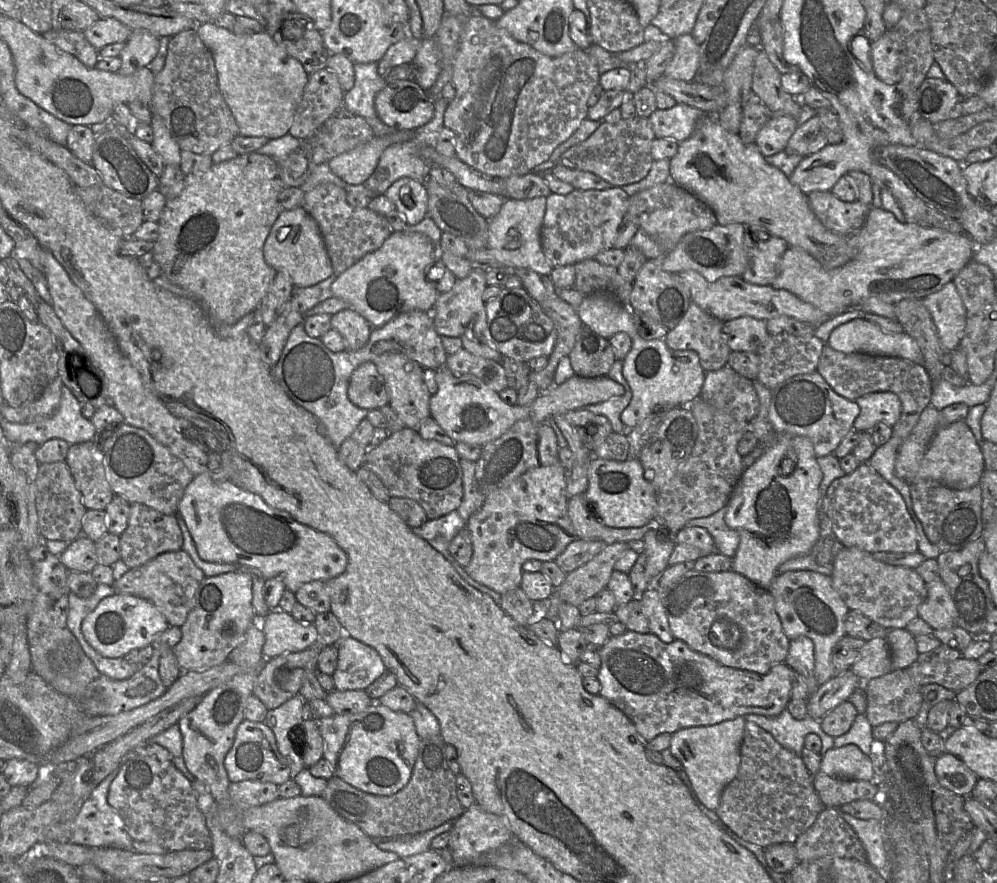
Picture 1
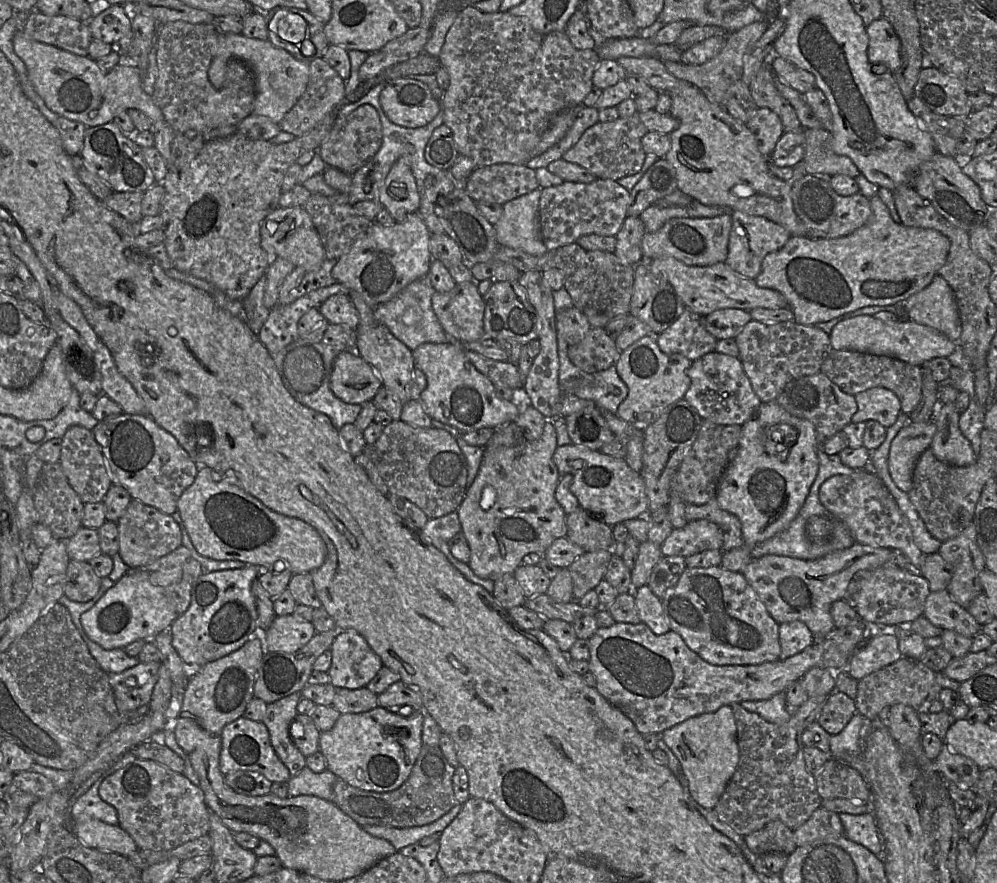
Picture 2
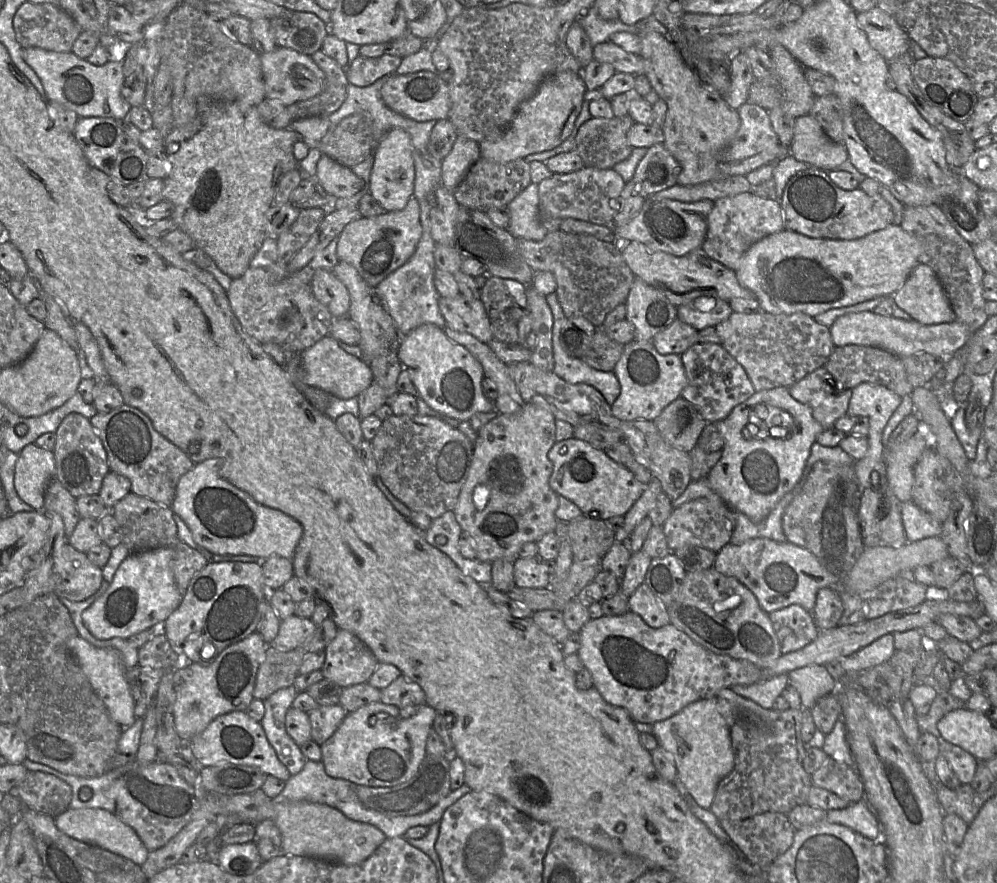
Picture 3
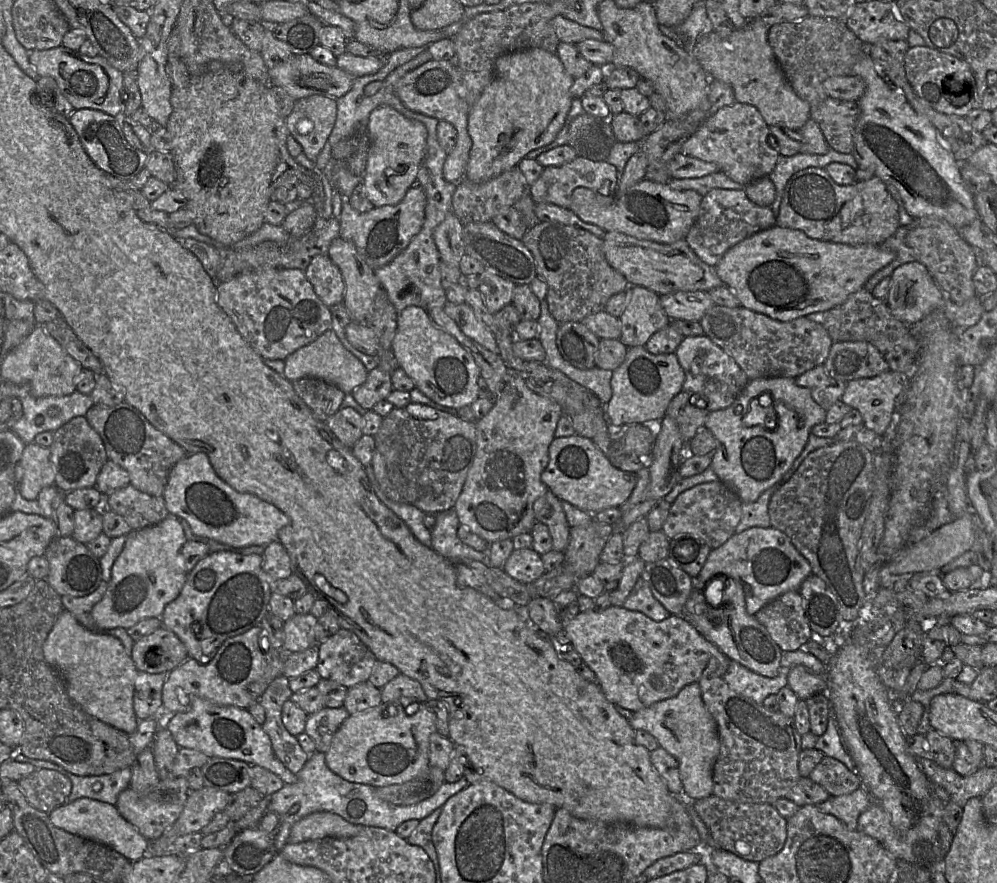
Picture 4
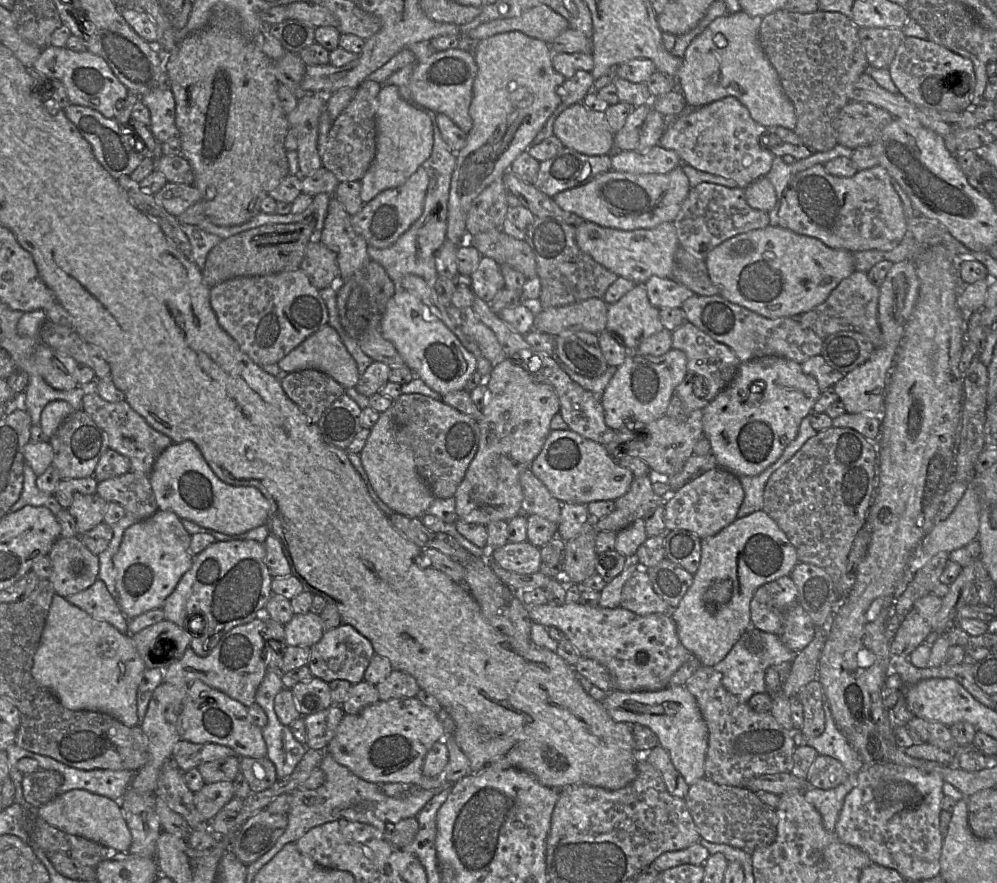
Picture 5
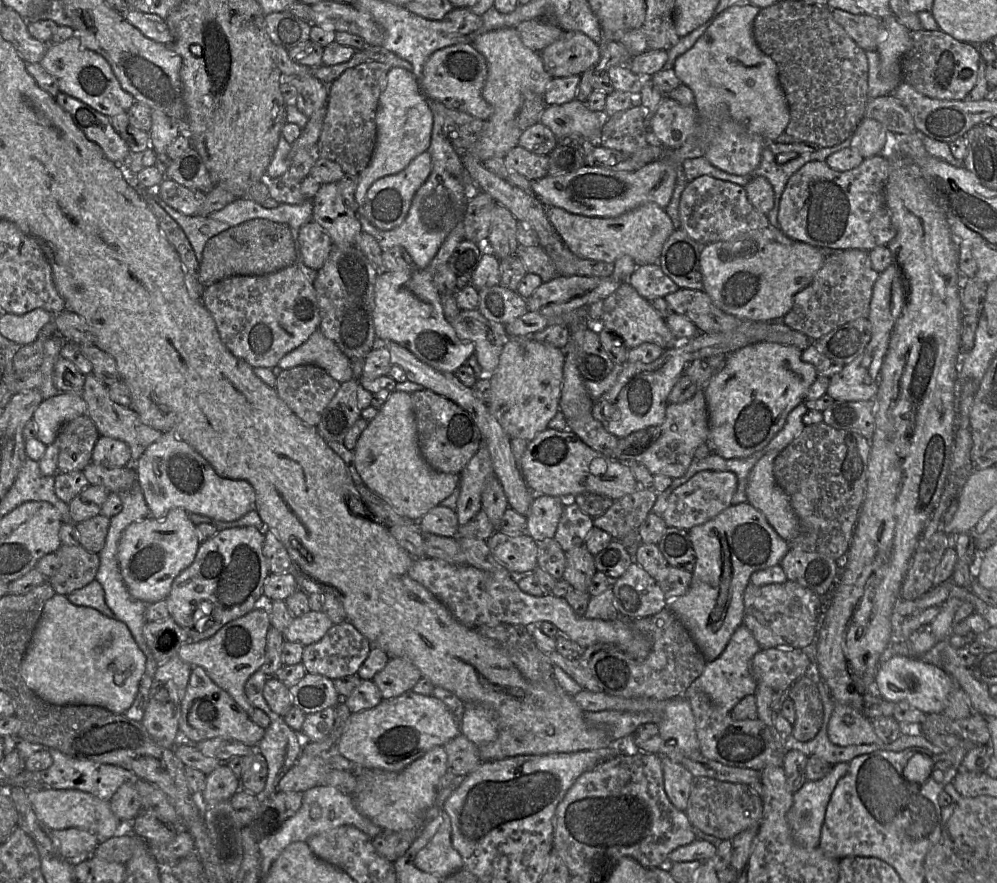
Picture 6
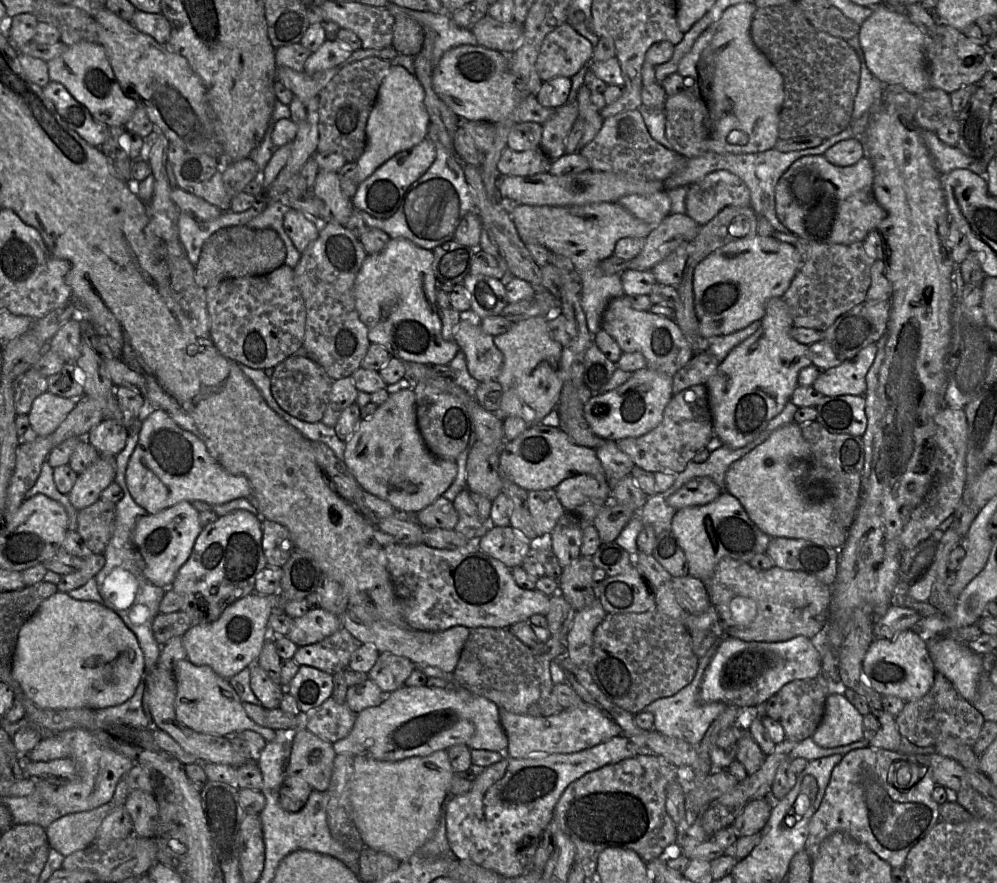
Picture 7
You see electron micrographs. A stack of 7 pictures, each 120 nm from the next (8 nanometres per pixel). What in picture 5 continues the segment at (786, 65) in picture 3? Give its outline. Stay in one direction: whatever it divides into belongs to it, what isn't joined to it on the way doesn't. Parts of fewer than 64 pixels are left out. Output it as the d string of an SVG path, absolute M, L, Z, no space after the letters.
M743 10L717 17L686 49L677 76L677 88L684 95L687 107L700 107L734 97L749 110L757 123L794 131L797 124L795 107L760 45L762 18L750 16Z

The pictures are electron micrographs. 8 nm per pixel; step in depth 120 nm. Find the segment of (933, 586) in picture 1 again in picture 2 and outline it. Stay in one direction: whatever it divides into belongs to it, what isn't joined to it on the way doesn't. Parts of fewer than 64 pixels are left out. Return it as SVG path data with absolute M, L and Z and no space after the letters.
M947 590L930 592L926 598L923 615L943 630L953 630L973 638L981 632L981 625L966 608L961 607Z

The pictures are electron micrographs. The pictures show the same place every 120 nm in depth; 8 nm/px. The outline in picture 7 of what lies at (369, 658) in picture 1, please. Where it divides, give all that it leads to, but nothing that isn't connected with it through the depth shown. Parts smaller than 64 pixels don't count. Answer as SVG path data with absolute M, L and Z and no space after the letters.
M341 627L320 642L298 647L293 660L299 665L311 666L333 675L348 668L351 655L361 643Z

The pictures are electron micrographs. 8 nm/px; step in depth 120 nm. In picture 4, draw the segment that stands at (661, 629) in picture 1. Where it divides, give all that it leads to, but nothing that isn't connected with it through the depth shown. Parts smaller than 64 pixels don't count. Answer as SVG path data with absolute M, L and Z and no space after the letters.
M642 576L638 578L622 606L628 610L641 612L654 621L662 621L671 615L654 597L648 582Z

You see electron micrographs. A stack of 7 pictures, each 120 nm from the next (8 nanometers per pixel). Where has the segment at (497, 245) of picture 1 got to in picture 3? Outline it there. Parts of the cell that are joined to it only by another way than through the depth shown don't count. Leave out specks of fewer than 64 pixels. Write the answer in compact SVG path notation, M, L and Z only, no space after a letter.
M531 183L508 204L510 223L507 230L515 238L540 241L548 233L539 218L538 184Z

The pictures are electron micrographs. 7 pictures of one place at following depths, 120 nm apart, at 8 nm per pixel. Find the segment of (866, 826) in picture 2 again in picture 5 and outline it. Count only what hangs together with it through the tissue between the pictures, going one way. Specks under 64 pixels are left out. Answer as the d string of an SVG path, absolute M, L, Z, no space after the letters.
M849 775L844 783L835 788L823 790L811 786L803 793L805 800L820 813L827 831L834 832L844 799L855 785L855 775Z

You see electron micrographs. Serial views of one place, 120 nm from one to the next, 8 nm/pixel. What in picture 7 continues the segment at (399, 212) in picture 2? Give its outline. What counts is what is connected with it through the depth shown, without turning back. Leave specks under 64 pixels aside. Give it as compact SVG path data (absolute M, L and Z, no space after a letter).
M391 66L367 122L366 147L357 161L358 185L395 154L409 150L427 138L430 120L424 97L424 90L415 75L403 66Z

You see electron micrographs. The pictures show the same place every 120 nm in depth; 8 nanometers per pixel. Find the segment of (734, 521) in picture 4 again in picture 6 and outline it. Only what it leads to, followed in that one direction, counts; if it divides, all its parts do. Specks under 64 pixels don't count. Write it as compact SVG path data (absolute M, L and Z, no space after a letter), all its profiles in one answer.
M701 471L671 493L661 517L667 527L688 531L694 526L704 524L713 519L728 508L732 504L737 484L738 479L733 472Z

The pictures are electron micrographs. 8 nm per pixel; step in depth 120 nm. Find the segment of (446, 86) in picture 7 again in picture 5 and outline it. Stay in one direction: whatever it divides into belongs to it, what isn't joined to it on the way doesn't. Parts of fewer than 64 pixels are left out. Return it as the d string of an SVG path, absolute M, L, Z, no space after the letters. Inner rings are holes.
M455 48L435 52L414 68L410 80L411 95L418 104L437 114L446 114L461 130L469 133L472 129L469 107L477 72L475 56L470 50ZM582 102L566 108L555 120L553 131L563 145L589 156L608 155L614 147L612 132L605 113L588 108Z

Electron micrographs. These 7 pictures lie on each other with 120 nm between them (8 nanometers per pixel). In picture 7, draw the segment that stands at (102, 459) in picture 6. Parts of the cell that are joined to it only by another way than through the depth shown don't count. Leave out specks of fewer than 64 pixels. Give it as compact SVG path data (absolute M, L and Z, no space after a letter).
M104 419L85 438L101 456L115 458L124 449L128 434L120 423Z

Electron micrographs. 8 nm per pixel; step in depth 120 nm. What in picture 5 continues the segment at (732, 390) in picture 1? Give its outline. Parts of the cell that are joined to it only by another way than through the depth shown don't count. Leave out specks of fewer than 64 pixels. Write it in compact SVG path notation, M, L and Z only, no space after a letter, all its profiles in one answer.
M686 322L672 332L672 348L681 350L686 354L687 373L704 379L705 387L697 383L694 385L694 392L698 397L705 397L708 402L712 401L720 391L727 387L741 363L727 345L715 341L690 322Z

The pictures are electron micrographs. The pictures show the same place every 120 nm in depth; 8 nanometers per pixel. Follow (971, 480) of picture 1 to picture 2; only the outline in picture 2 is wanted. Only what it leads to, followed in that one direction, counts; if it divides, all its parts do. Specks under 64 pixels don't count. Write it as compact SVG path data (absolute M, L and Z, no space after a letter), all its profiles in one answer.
M954 403L939 404L939 408L933 411L936 432L929 448L942 462L969 466L977 462L978 456L959 428L959 417Z

